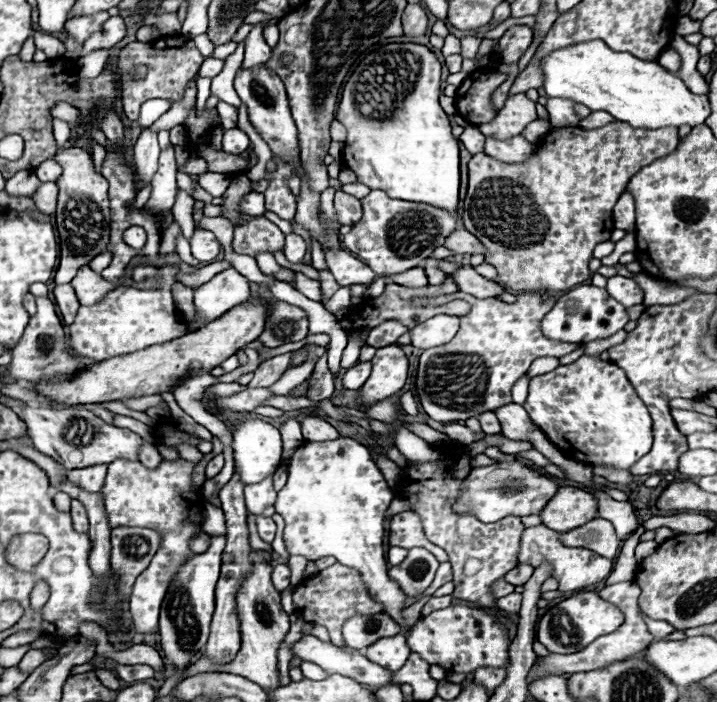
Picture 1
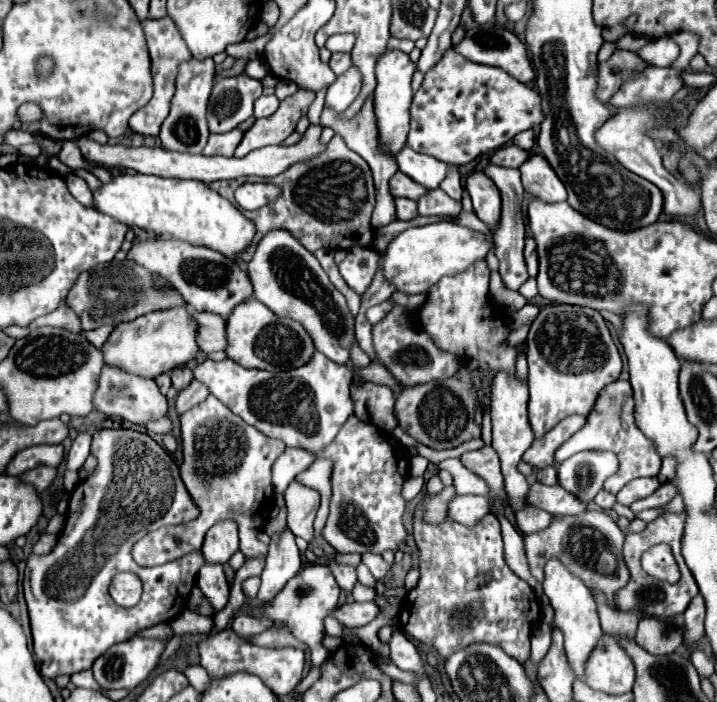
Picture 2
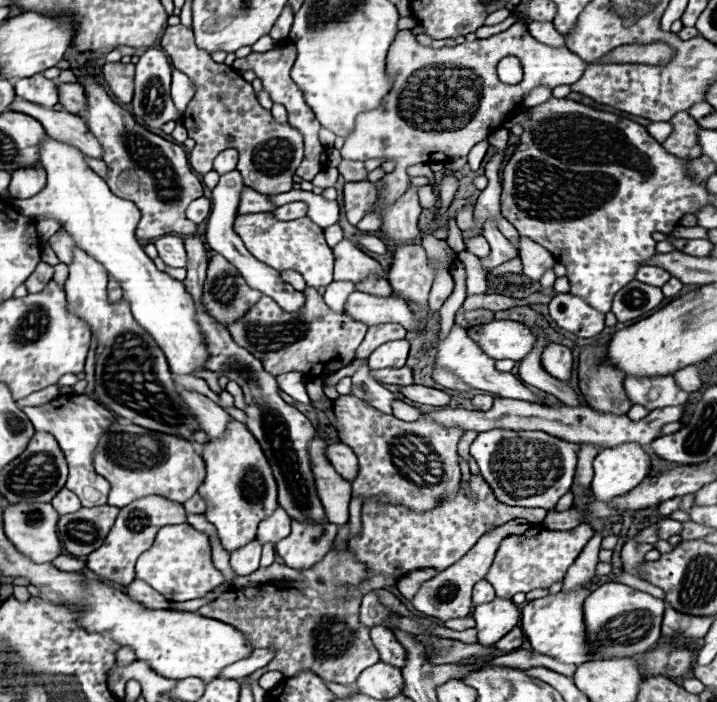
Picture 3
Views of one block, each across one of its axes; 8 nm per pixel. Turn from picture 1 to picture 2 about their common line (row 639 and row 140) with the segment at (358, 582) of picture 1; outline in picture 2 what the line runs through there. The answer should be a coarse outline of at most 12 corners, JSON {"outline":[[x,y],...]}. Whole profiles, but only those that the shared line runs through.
{"outline":[[334,134],[326,150],[268,178],[280,196],[244,210],[258,242],[288,230],[306,250],[370,246],[370,166]]}

